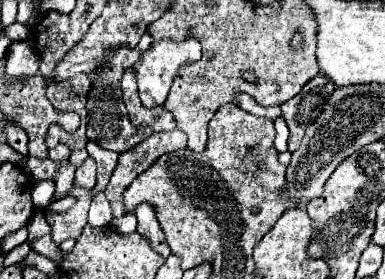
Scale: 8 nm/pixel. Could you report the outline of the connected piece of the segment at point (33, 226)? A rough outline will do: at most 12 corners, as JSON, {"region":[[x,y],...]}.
{"region":[[44,210],[34,212],[28,224],[28,242],[50,234]]}

